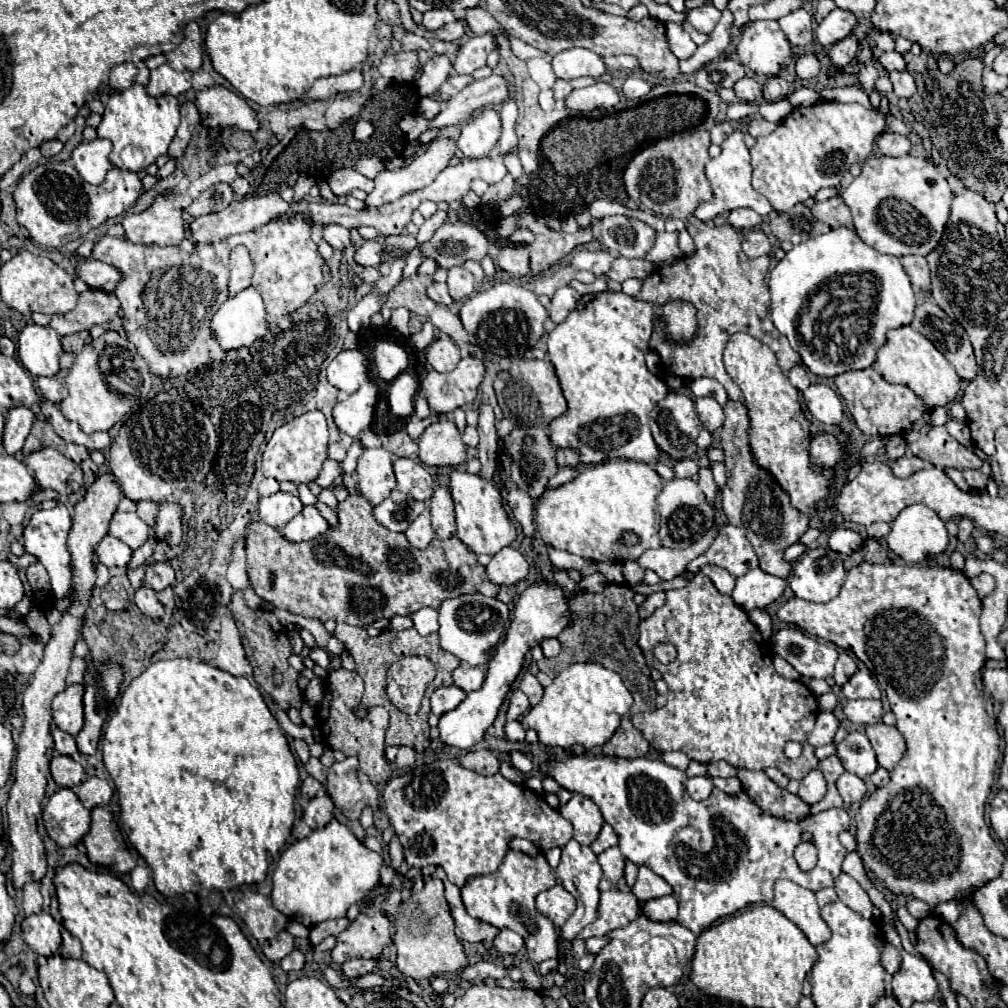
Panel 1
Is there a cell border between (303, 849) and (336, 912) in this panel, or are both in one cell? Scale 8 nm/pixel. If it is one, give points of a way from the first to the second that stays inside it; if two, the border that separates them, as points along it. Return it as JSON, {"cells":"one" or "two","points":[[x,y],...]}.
{"cells":"one","points":[[323,880],[336,910]]}

